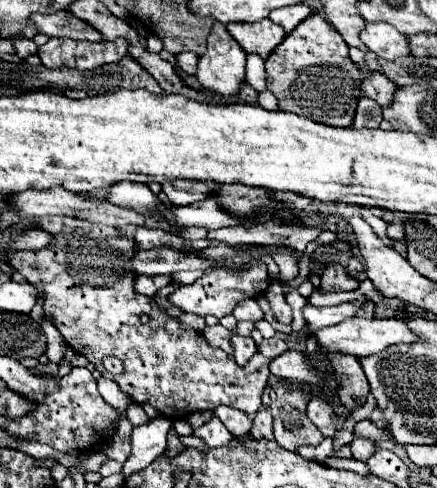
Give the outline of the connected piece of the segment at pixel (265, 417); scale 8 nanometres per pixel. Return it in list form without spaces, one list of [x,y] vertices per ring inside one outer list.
[[[263,407],[253,419],[253,427],[249,431],[253,439],[273,439],[273,417],[267,407]]]

